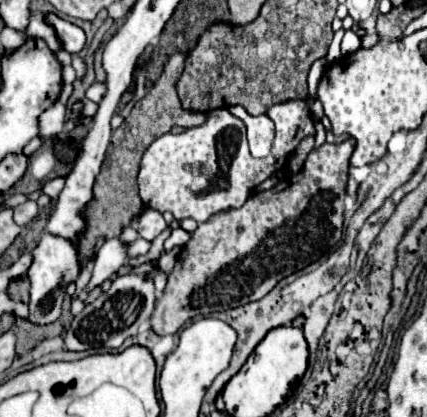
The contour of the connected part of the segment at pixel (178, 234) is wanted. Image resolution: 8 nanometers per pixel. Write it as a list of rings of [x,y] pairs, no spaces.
[[[181,227],[176,228],[172,231],[169,238],[164,242],[164,250],[169,252],[175,246],[184,246],[189,239],[191,234],[183,230]]]

